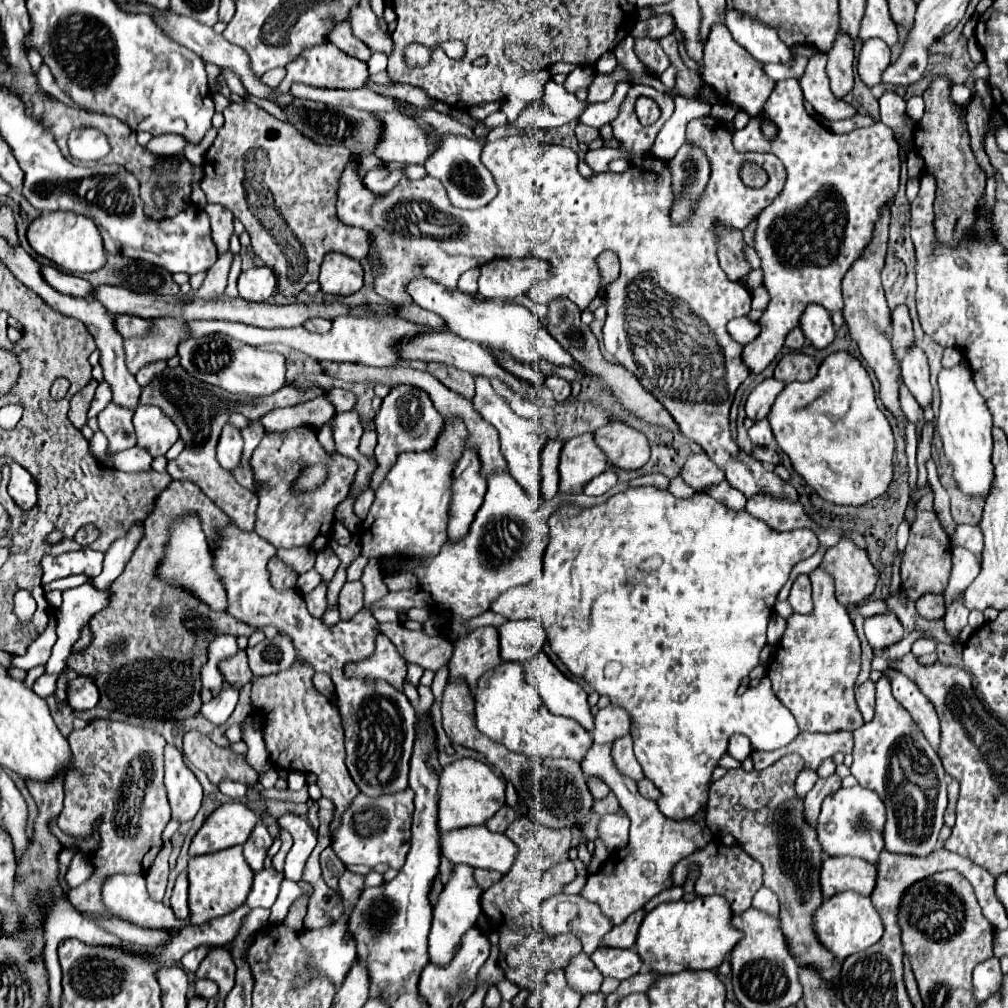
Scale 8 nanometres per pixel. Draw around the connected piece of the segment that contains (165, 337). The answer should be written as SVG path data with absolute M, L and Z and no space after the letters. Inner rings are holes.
M157 318L149 320L153 330L145 338L125 340L127 368L131 374L137 374L143 366L159 360L169 360L177 354L177 344L187 336L183 318Z

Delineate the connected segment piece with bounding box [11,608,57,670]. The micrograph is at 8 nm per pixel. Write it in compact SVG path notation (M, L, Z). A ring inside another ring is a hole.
M49 608L49 626L47 626L47 630L32 642L27 654L11 656L11 666L21 668L21 670L31 670L31 668L35 668L39 664L46 664L57 639L56 626L57 620L53 616L53 608Z

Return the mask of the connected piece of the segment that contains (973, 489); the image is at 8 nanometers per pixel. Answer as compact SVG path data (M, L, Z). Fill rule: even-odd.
M957 364L953 368L943 368L939 372L939 390L941 390L941 412L939 412L939 434L945 448L945 458L955 468L955 480L963 494L973 498L987 498L993 482L993 464L991 464L991 412L977 392L973 374L967 366Z

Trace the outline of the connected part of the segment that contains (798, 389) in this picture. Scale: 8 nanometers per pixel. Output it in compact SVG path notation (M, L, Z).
M847 352L829 354L813 380L787 384L783 394L777 396L767 420L773 428L777 444L791 458L793 468L823 500L845 506L861 506L883 496L891 486L895 452L893 430L875 402L875 390L867 370L855 356Z

